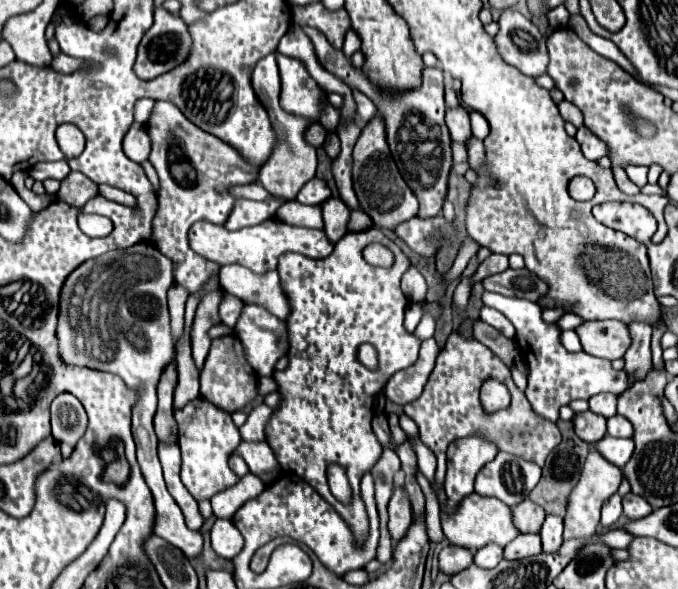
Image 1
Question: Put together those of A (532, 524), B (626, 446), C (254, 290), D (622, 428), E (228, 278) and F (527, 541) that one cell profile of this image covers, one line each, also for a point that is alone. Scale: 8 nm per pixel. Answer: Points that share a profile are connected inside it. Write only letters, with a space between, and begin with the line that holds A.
A
B
C E
D
F

